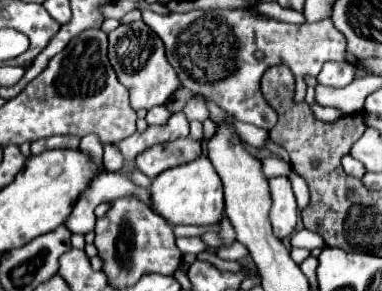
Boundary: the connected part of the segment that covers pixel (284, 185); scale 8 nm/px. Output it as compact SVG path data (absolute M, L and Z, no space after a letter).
M275 177L275 179L269 179L269 187L271 187L271 199L273 199L273 207L269 213L273 233L279 239L285 239L297 227L297 203L293 199L291 183L287 177Z

